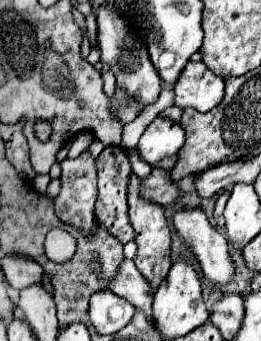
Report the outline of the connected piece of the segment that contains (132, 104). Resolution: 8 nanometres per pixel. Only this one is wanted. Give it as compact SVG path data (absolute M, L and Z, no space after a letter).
M117 89L115 97L111 99L111 111L123 121L123 123L129 123L137 117L137 113L141 111L141 105L137 103L137 99L129 99L123 91Z

